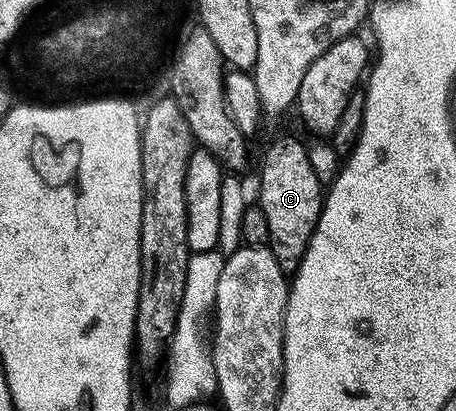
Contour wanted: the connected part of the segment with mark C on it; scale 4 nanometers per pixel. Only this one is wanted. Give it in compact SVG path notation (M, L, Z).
M277 137L273 146L265 153L265 162L261 165L261 198L259 204L263 215L267 215L267 231L269 232L268 248L275 255L279 267L287 275L296 273L301 266L303 255L311 243L311 235L319 223L319 215L323 204L323 188L311 167L310 150L306 142L297 137Z

